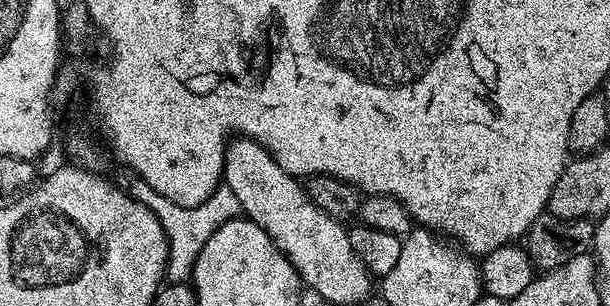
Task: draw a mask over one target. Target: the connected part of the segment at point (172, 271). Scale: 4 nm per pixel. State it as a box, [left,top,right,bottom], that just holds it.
[133,179,242,282]

